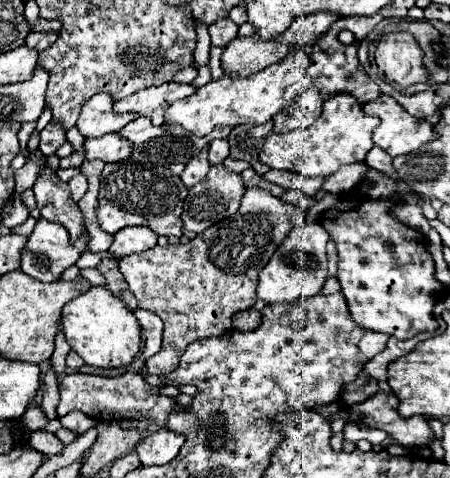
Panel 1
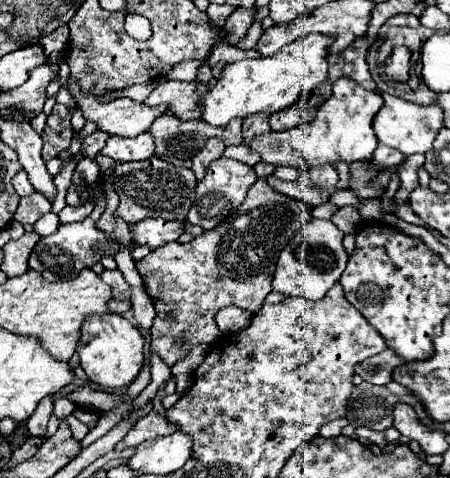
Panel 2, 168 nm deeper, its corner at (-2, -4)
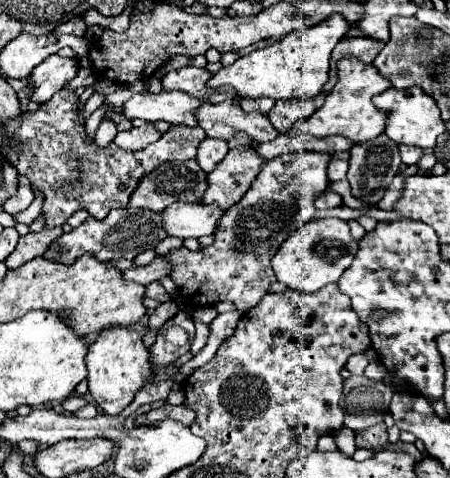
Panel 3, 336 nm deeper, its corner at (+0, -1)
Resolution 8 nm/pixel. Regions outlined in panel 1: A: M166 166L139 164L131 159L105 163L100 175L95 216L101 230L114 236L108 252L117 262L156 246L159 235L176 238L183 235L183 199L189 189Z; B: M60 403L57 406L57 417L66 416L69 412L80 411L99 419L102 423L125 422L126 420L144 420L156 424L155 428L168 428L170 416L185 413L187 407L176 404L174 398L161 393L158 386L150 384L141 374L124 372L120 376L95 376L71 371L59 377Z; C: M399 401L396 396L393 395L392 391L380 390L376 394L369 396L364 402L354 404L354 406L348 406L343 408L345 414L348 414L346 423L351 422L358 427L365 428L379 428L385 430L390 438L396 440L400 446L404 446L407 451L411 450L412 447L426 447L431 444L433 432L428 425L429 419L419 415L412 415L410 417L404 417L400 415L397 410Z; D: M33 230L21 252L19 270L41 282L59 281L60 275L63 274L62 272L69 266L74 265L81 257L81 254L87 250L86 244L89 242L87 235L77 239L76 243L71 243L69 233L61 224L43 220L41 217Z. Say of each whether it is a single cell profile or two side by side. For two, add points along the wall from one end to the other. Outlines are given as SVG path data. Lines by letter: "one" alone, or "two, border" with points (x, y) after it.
A: two, border (113, 235), (124, 227), (134, 225), (149, 227), (158, 235)
B: one
C: one
D: one

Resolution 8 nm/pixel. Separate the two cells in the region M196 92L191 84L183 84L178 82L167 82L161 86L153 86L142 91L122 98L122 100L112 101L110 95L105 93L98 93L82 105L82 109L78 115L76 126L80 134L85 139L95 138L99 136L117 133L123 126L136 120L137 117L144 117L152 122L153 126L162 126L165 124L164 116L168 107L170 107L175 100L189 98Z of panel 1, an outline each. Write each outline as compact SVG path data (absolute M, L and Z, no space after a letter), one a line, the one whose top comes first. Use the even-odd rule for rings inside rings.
M167 82L161 86L153 86L142 91L114 101L112 112L123 114L133 113L137 117L144 117L152 122L153 126L165 124L164 116L168 107L175 100L189 98L196 92L191 84Z
M98 93L82 105L76 126L85 139L117 133L123 126L136 120L133 113L112 112L114 101L110 95Z

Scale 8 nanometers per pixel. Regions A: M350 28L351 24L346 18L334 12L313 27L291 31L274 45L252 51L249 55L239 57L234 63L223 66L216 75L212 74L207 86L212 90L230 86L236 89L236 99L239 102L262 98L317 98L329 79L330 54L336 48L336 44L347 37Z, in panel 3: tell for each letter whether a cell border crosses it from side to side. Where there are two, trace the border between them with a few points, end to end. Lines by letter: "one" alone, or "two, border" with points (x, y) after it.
A: one

